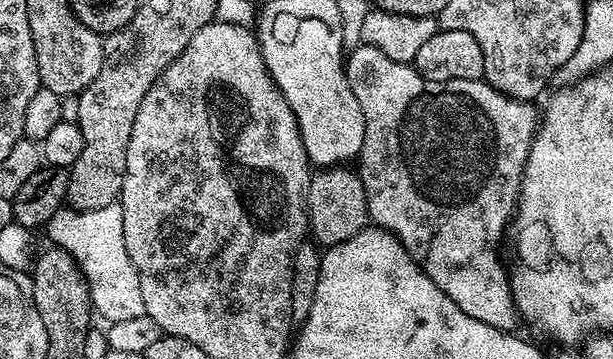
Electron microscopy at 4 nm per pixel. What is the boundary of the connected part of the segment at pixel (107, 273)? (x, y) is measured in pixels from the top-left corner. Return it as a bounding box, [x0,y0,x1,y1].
[45,206,144,322]

